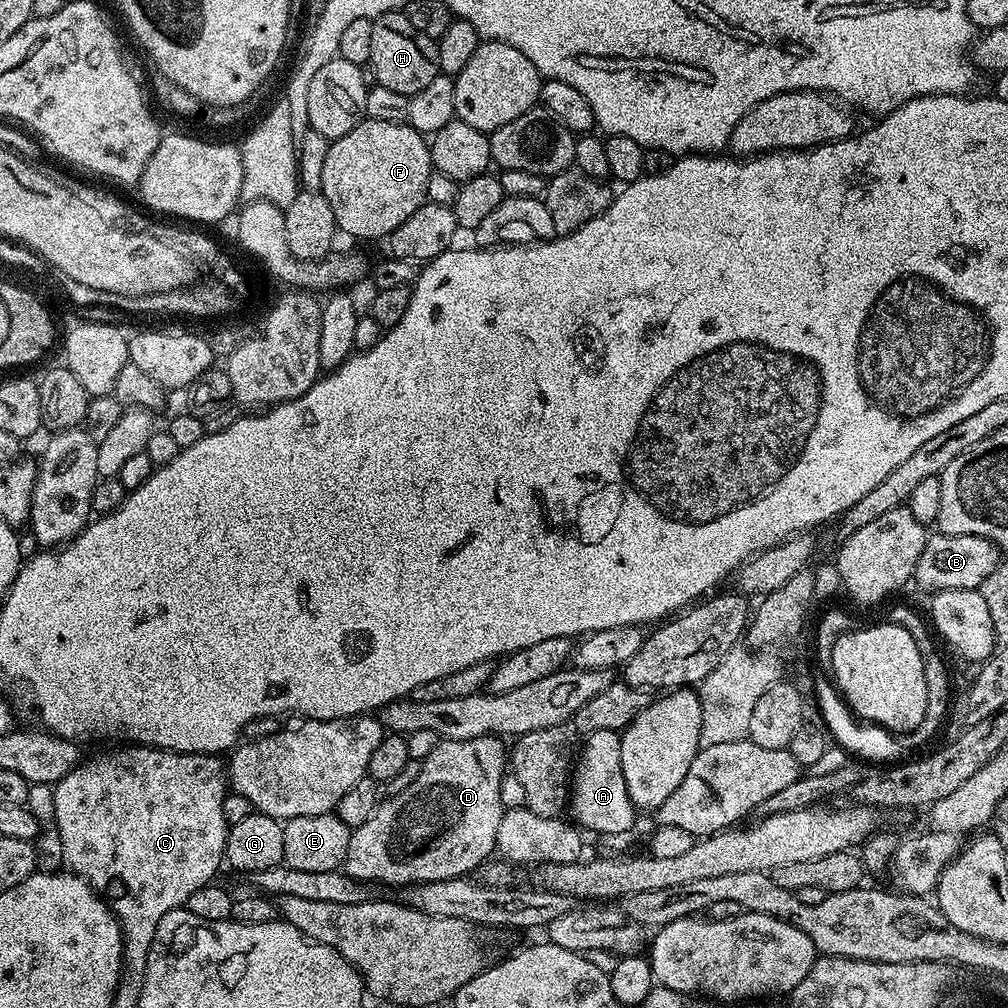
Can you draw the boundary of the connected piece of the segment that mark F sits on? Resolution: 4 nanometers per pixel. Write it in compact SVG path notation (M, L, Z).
M363 119L342 138L331 141L319 191L334 210L336 227L360 240L387 238L426 200L426 182L434 171L430 144L408 123Z

